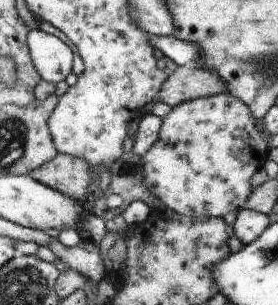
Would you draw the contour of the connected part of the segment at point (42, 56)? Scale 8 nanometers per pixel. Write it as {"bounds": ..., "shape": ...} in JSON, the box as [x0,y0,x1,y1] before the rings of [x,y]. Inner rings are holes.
{"bounds":[28,28,73,84],"shape":[[[34,28],[28,34],[33,64],[47,82],[57,84],[73,72],[73,50],[57,36]]]}

